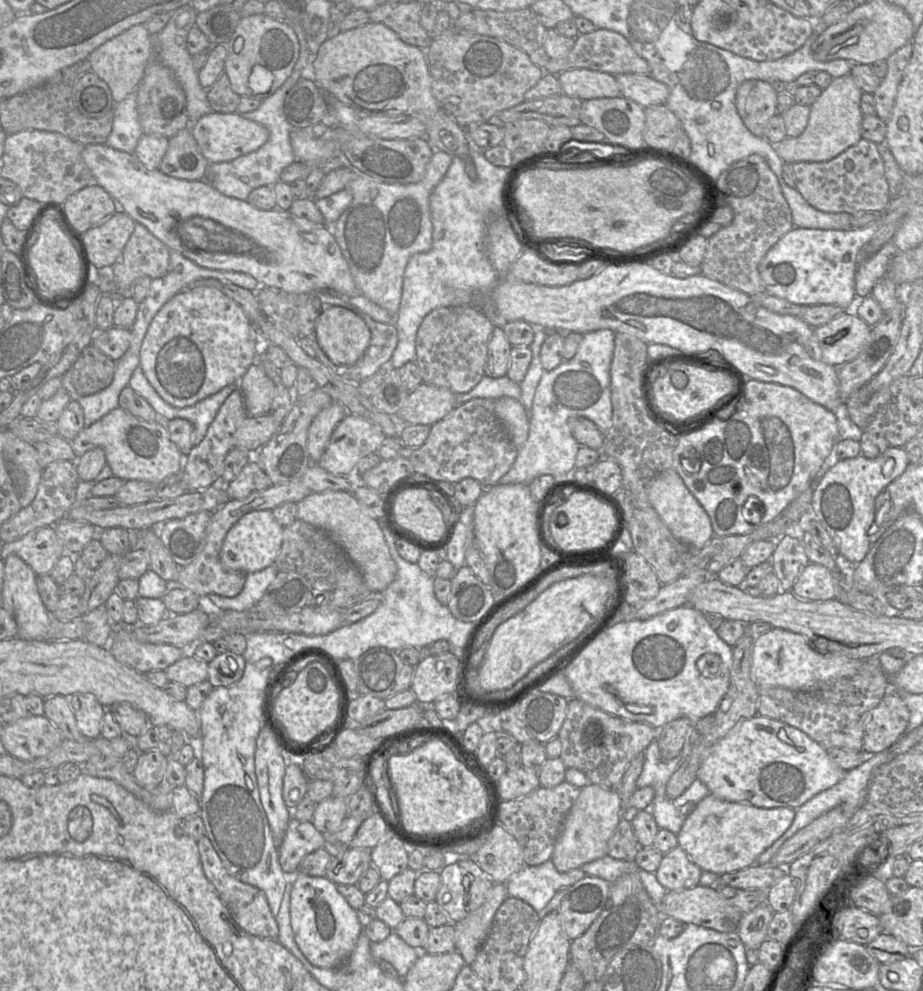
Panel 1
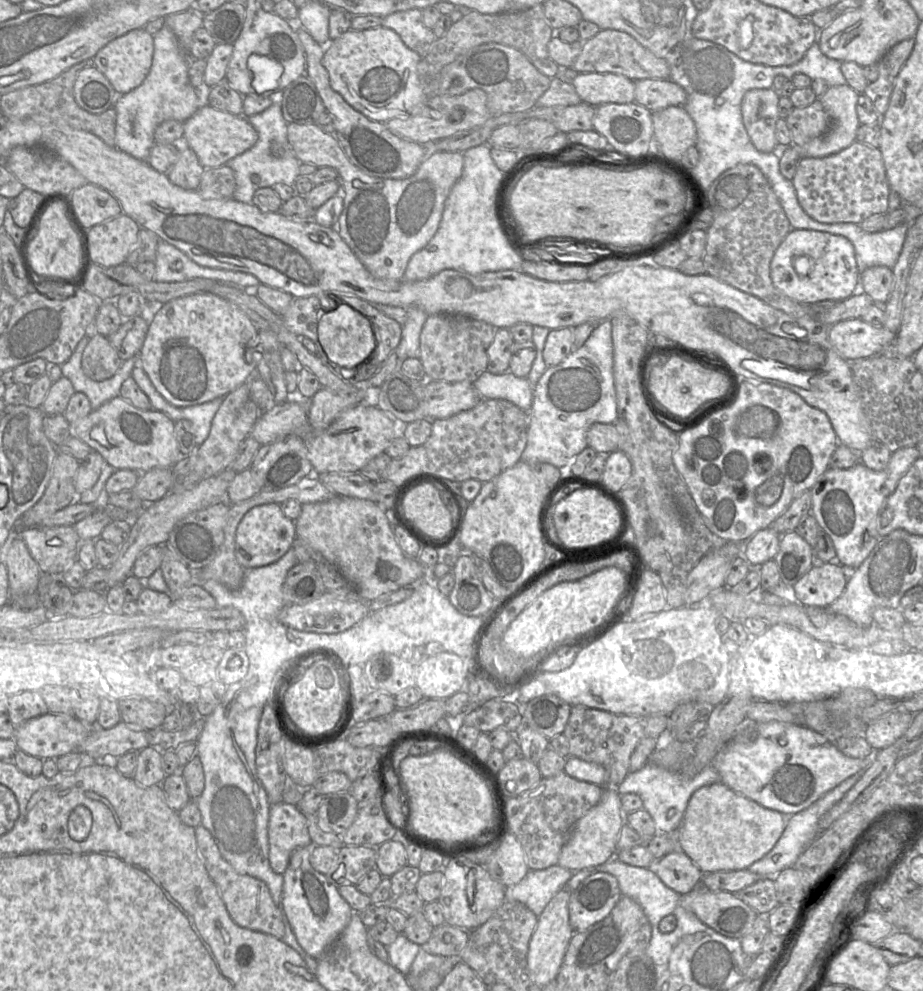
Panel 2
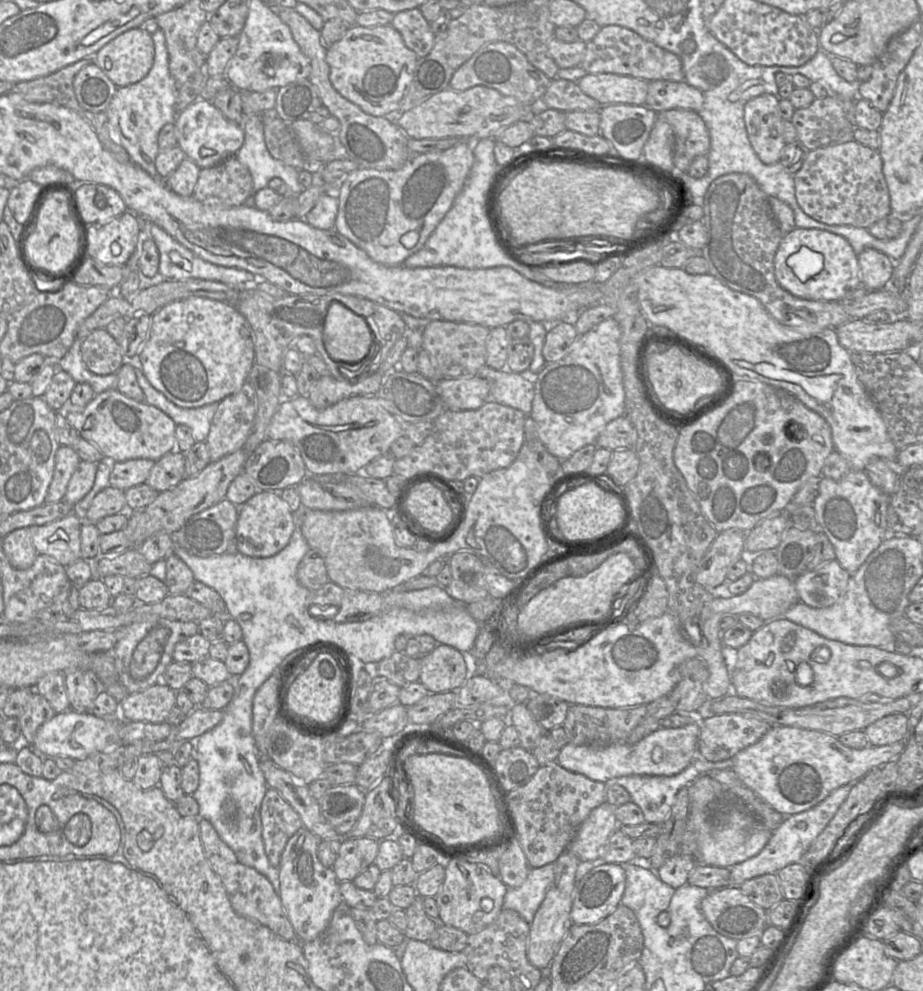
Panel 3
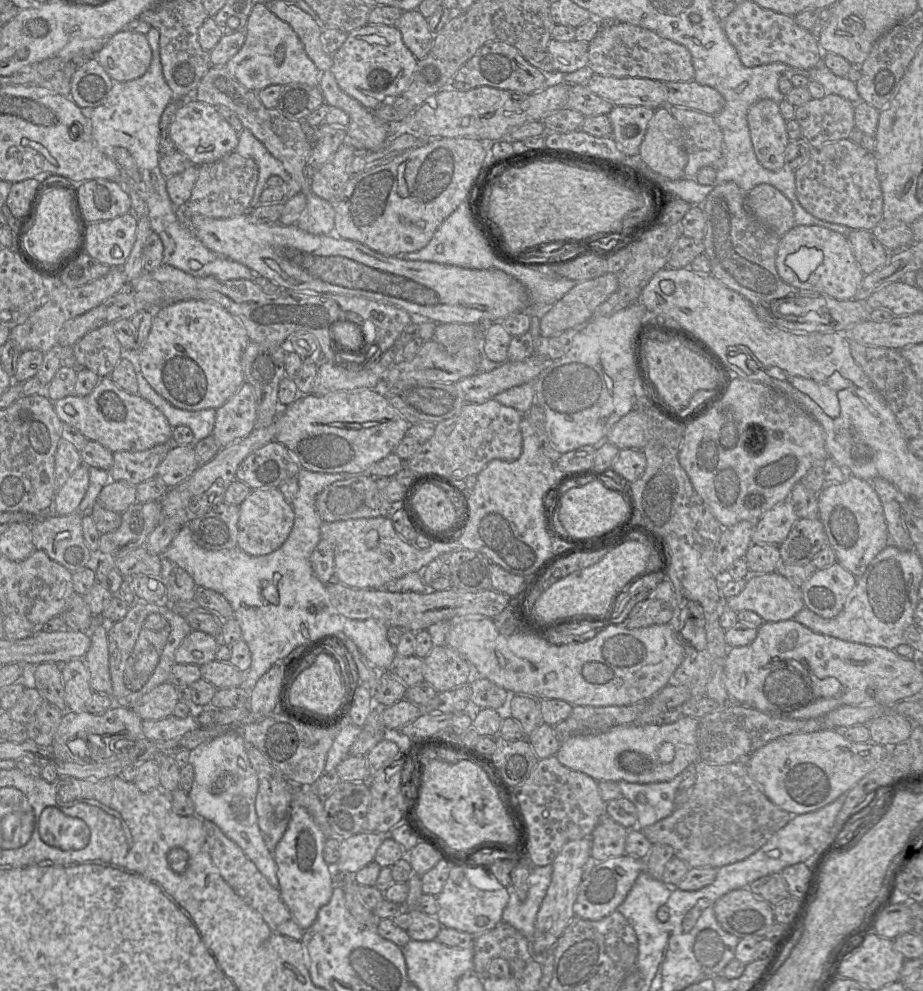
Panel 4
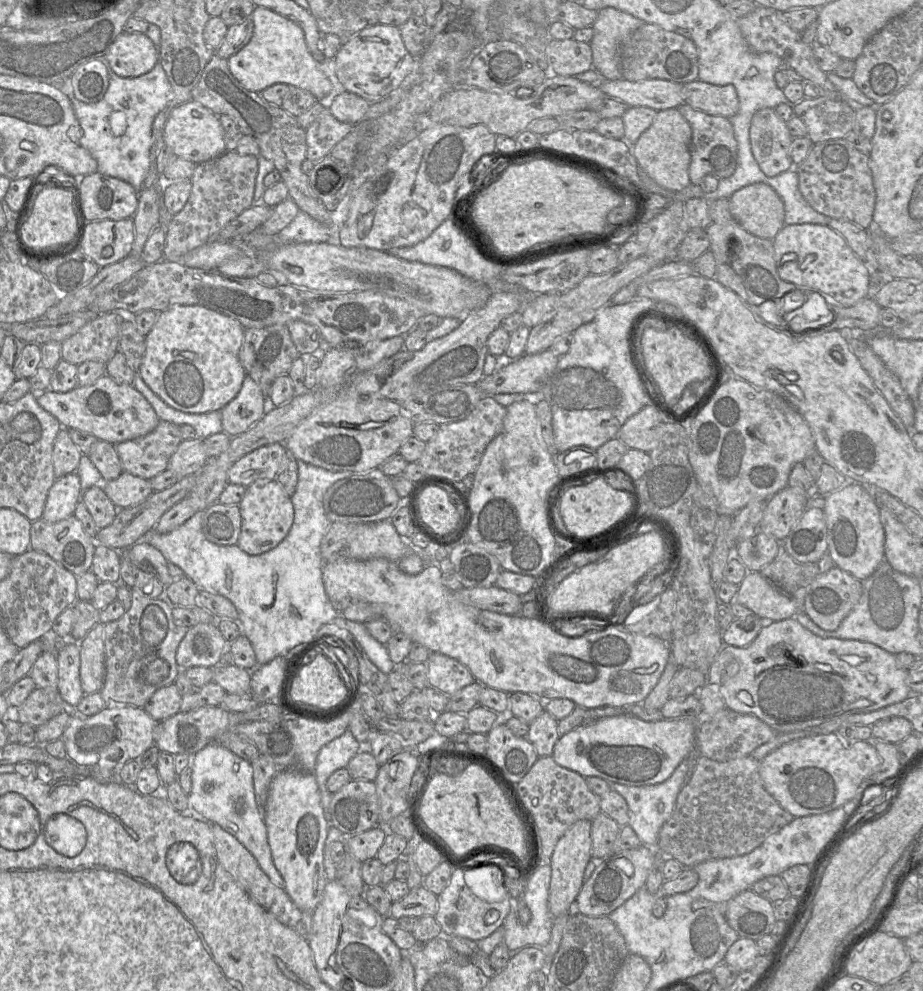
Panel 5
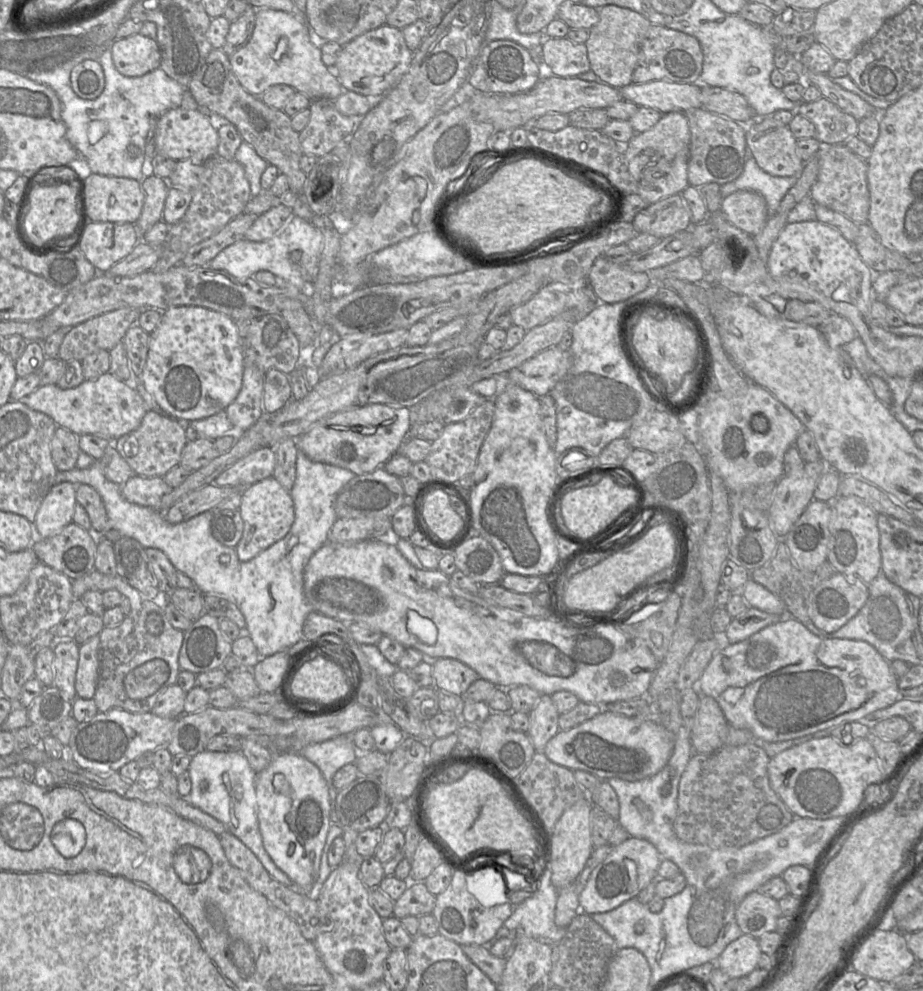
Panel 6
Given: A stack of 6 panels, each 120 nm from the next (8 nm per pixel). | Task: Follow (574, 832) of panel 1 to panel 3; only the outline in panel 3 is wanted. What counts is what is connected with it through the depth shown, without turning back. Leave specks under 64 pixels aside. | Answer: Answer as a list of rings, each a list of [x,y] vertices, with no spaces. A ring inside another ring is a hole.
[[[604,802],[582,822],[567,850],[580,861],[597,860],[601,857],[601,848],[618,827],[620,825],[615,816],[615,807]]]

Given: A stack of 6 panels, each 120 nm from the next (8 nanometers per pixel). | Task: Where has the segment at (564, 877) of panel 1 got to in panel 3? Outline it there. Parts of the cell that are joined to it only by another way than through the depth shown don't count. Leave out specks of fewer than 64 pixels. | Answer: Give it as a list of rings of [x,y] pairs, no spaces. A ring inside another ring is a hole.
[[[555,862],[531,868],[524,883],[518,888],[508,888],[503,909],[518,912],[531,924],[555,878]]]

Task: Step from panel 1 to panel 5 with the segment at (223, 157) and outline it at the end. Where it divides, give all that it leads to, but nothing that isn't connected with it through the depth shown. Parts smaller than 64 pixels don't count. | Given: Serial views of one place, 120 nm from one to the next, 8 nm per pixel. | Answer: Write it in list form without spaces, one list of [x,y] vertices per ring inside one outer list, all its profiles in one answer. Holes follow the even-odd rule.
[[[193,100],[172,110],[163,130],[163,139],[176,157],[195,164],[210,161],[227,151],[219,117]]]

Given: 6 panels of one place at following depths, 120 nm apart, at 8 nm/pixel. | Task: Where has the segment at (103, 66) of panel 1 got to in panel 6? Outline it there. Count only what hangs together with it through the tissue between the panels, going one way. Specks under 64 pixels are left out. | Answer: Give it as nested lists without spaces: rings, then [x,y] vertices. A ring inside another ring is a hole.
[[[142,34],[115,39],[111,44],[113,63],[126,77],[138,77],[160,67],[161,53],[157,41]]]

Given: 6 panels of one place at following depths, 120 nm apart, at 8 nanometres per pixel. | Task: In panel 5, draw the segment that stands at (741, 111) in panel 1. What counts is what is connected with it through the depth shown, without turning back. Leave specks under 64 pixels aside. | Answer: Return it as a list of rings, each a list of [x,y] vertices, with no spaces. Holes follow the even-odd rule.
[[[763,108],[755,112],[751,120],[749,138],[752,154],[766,176],[775,177],[794,167],[790,156],[793,137],[788,130],[787,122],[778,116],[775,109]]]

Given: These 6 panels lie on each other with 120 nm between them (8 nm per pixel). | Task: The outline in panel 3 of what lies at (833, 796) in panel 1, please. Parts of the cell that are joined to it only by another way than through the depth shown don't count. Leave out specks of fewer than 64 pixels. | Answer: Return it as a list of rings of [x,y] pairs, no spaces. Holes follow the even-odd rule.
[[[852,784],[835,789],[814,807],[792,816],[786,816],[782,824],[772,833],[766,846],[755,856],[729,867],[728,886],[740,886],[745,881],[765,874],[776,874],[789,864],[801,862],[810,845],[825,829],[847,798]]]

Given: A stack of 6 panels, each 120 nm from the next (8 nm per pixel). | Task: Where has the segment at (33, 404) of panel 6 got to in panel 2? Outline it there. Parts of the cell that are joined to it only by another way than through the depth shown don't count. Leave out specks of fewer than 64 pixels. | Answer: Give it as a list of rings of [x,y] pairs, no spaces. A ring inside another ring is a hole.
[[[121,396],[111,399],[86,417],[70,424],[72,436],[88,444],[115,470],[129,469],[143,473],[153,468],[172,468],[186,456],[179,450],[173,420],[155,409],[136,408]]]

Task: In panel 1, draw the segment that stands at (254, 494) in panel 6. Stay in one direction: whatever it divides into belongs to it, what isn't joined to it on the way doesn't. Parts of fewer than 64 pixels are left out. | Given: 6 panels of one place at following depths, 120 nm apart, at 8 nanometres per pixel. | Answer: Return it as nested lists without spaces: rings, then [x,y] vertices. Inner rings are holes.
[[[270,510],[243,515],[224,538],[220,551],[222,567],[227,571],[254,573],[273,565],[281,549],[283,529]]]

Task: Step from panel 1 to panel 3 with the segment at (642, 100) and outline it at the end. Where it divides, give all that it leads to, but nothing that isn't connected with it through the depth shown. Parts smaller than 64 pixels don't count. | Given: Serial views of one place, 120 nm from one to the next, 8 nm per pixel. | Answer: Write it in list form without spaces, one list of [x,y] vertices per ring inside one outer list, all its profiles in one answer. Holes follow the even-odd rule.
[[[649,81],[645,105],[655,112],[670,109],[686,109],[698,112],[703,103],[703,93],[685,81]]]

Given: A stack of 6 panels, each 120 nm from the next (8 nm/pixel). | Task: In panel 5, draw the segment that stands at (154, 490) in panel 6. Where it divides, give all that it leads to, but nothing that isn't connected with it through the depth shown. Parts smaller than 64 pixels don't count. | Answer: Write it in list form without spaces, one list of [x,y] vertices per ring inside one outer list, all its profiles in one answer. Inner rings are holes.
[[[122,472],[118,478],[102,483],[102,488],[117,508],[138,505],[154,492],[150,480],[128,472]]]

